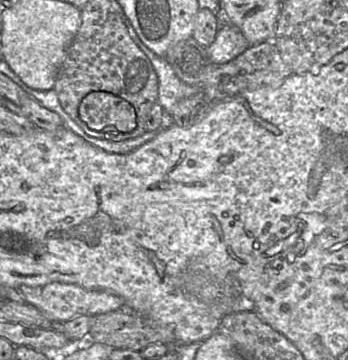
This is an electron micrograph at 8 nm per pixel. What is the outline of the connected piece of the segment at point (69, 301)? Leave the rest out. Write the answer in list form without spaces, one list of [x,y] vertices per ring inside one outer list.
[[[52,282],[41,287],[20,286],[23,298],[39,309],[55,325],[62,325],[78,316],[95,316],[124,308],[124,300],[100,290],[87,290],[75,284]]]

